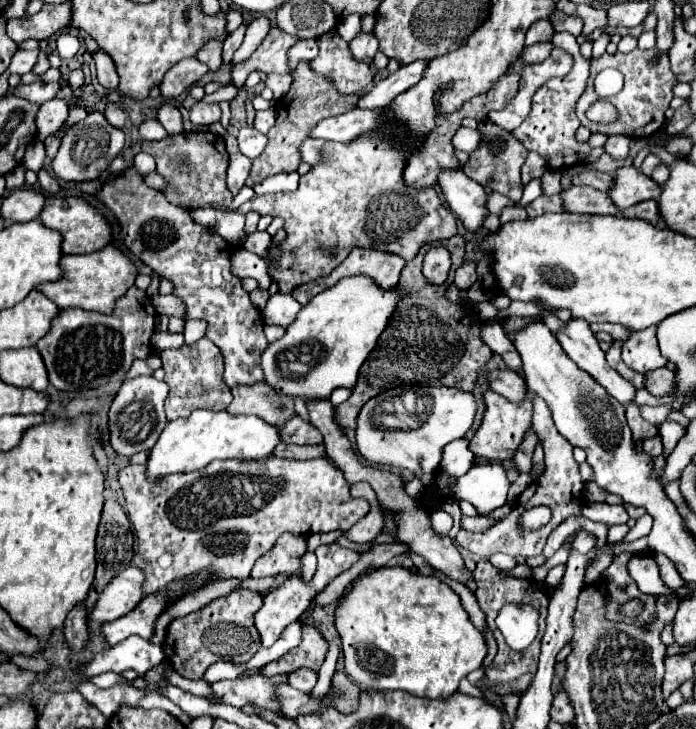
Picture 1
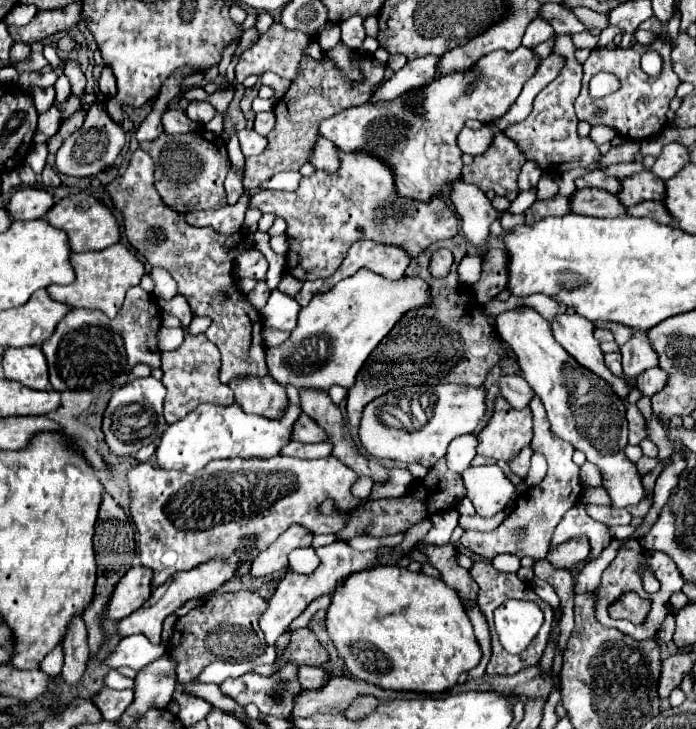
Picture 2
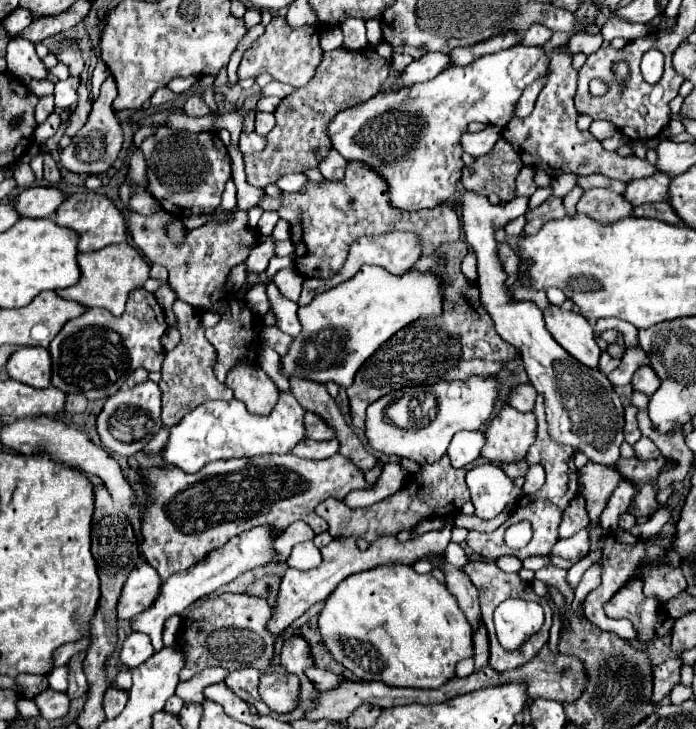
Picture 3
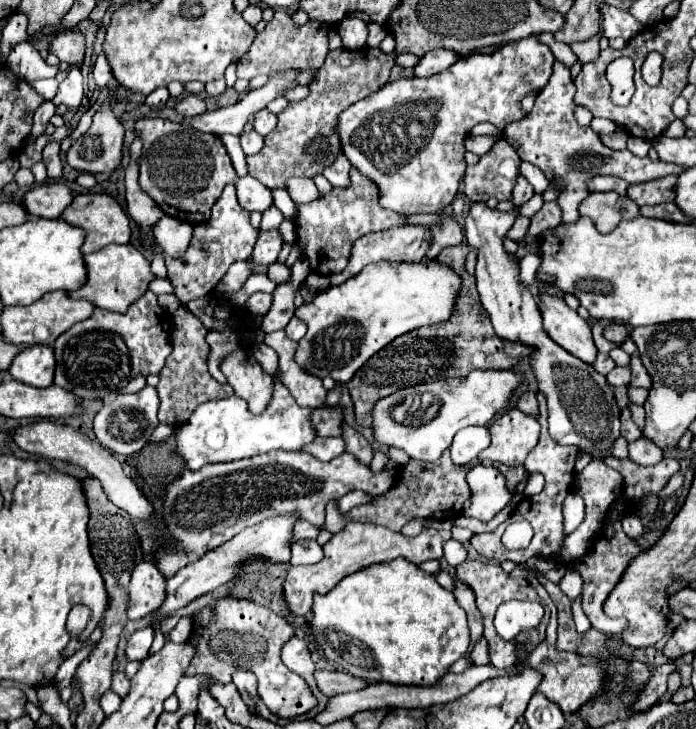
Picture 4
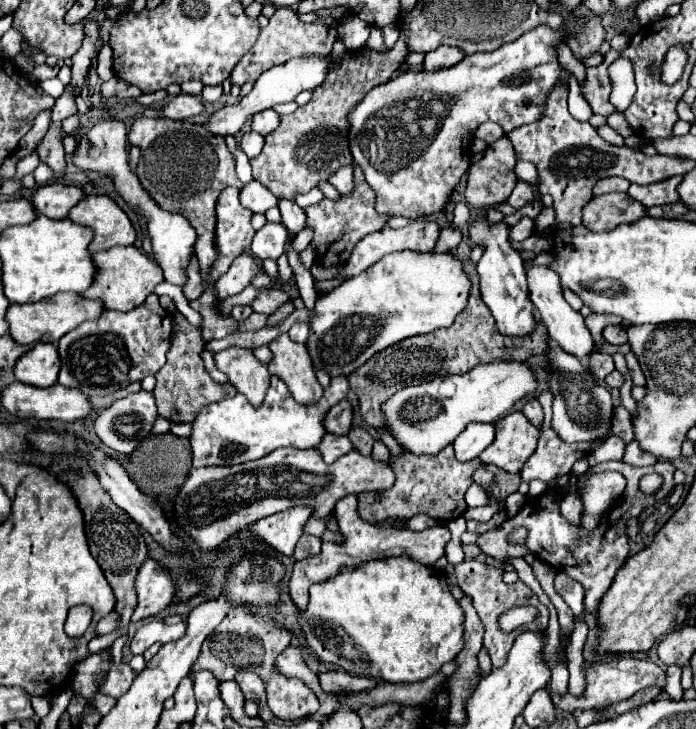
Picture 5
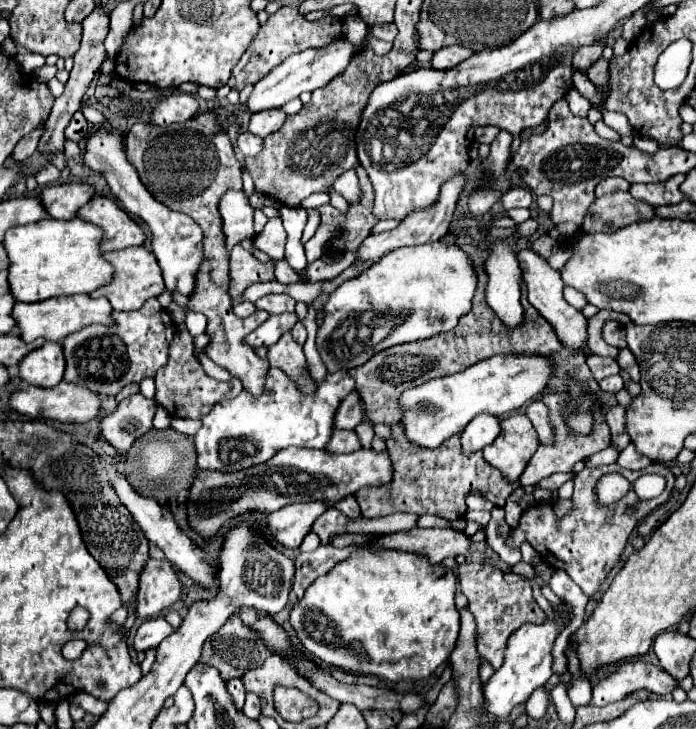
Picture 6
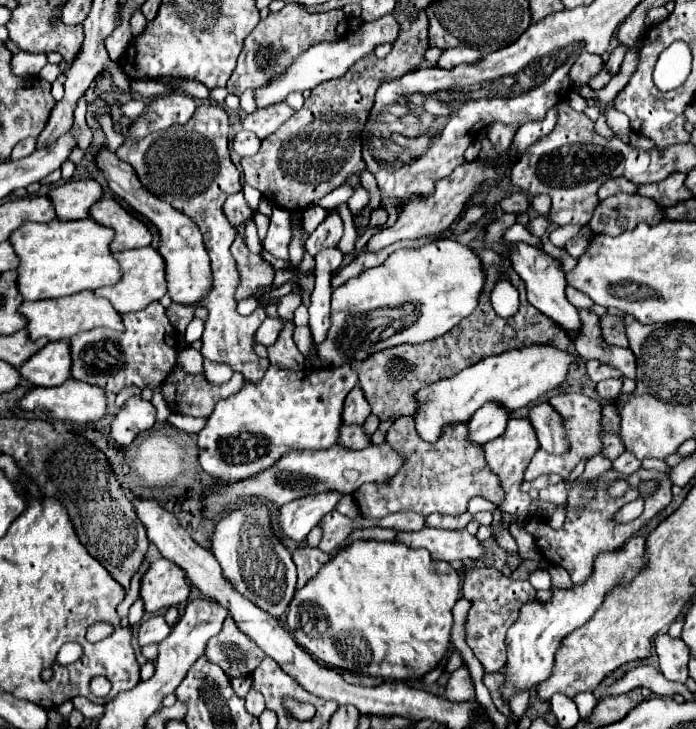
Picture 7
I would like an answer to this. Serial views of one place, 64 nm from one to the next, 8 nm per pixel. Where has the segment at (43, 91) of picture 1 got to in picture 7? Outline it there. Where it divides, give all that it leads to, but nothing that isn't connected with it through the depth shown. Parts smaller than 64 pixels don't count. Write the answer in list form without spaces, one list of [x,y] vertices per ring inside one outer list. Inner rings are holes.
[[[28,138],[28,140],[22,140],[14,146],[12,150],[12,160],[18,160],[18,158],[24,158],[28,154],[34,152],[34,144],[36,144],[36,138]]]

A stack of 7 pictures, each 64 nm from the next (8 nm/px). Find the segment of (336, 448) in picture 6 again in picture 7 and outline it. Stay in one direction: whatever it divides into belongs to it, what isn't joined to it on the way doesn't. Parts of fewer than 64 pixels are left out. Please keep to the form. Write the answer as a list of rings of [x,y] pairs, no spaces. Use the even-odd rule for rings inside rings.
[[[346,424],[342,428],[342,436],[338,442],[346,448],[352,448],[352,450],[362,450],[372,444],[370,436],[364,430],[364,424]]]

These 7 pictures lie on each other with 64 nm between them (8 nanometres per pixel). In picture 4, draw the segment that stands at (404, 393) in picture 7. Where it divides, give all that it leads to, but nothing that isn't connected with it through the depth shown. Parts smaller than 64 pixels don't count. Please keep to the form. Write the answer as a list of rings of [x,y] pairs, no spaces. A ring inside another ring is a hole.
[[[462,242],[458,246],[446,248],[438,256],[440,262],[444,262],[444,264],[448,262],[448,266],[456,268],[456,272],[464,280],[460,304],[456,304],[456,312],[452,314],[452,320],[448,320],[448,324],[436,324],[432,328],[420,328],[416,332],[398,336],[386,348],[376,352],[346,384],[352,394],[352,400],[356,406],[356,420],[360,426],[372,428],[374,404],[380,398],[386,398],[400,388],[416,386],[420,382],[466,376],[474,368],[512,368],[518,364],[518,360],[532,354],[532,348],[528,348],[526,344],[504,340],[504,338],[496,336],[496,332],[490,324],[490,316],[482,308],[480,298],[478,298],[476,276],[466,272],[466,266],[464,266],[466,254],[468,254],[468,244]]]

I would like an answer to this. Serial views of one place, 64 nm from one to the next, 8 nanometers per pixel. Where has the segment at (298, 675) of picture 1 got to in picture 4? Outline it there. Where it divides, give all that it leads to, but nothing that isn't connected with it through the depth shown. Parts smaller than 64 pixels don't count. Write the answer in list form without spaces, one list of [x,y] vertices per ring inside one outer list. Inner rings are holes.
[[[318,670],[316,674],[316,682],[320,692],[324,692],[326,696],[336,696],[336,694],[344,694],[344,692],[356,692],[358,688],[364,688],[368,682],[354,678],[346,672],[332,672],[332,670]]]

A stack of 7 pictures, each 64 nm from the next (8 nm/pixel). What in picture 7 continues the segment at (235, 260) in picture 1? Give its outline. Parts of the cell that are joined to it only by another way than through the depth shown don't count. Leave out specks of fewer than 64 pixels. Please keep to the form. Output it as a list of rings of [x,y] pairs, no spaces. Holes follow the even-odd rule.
[[[274,206],[272,218],[270,218],[270,228],[268,228],[268,234],[266,234],[266,240],[264,240],[264,248],[276,258],[290,260],[290,254],[288,254],[290,240],[292,240],[290,212]]]

